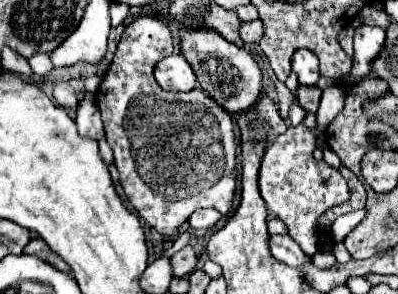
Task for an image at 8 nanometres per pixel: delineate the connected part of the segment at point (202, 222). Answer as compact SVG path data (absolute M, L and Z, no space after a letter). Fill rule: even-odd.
M197 210L197 212L189 218L189 226L191 226L193 230L213 228L219 218L221 218L221 214L217 214L215 210Z

